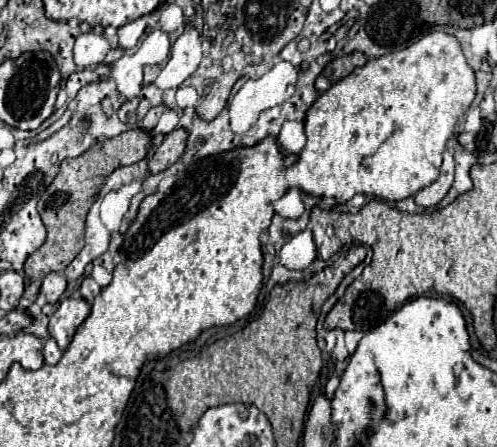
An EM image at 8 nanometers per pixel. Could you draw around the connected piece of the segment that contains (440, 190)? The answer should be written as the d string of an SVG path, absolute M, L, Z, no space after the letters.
M445 150L445 152L443 152L443 164L441 164L441 174L439 174L439 178L437 178L431 186L427 186L427 188L423 188L423 190L419 190L419 192L415 194L415 204L427 206L427 208L439 204L441 198L449 192L449 188L451 188L451 184L453 184L453 172L455 172L453 154L451 154L449 150Z

